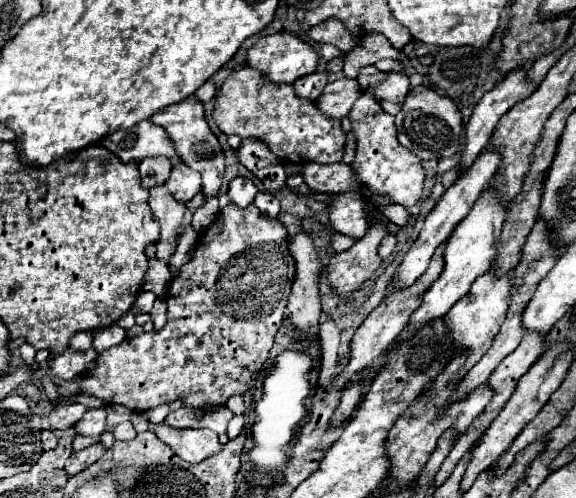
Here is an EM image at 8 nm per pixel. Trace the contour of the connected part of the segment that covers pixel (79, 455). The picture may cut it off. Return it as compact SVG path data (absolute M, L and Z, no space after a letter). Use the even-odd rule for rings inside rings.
M97 442L97 444L91 444L91 446L79 450L79 452L73 452L73 454L69 456L69 460L65 462L67 474L73 476L73 474L81 472L83 468L87 468L87 466L93 464L95 460L99 460L99 458L105 454L105 450L107 450L107 448L105 448L101 442Z

